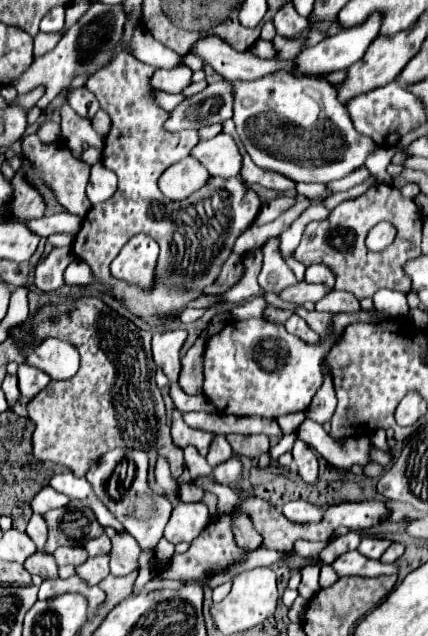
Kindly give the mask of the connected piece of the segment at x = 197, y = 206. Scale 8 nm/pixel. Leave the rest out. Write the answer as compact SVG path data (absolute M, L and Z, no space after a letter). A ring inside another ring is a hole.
M122 50L110 66L92 74L86 82L100 106L112 118L112 130L106 136L102 162L116 172L118 190L110 200L90 208L80 232L74 238L72 250L78 260L90 266L92 278L96 280L94 284L86 286L88 292L112 296L150 326L168 326L174 322L174 318L170 318L172 312L188 308L190 302L204 296L200 290L216 282L224 262L232 254L236 238L248 226L252 226L262 204L260 196L250 190L240 176L208 180L204 188L182 202L162 202L162 192L158 188L160 174L190 154L190 150L198 144L198 134L195 129L176 134L164 130L162 124L168 118L168 112L156 106L150 98L152 86L148 84L148 78L154 74L154 70L156 68L136 62L132 54ZM162 210L168 216L162 216ZM140 232L156 238L160 246L154 284L150 288L120 282L120 278L112 278L110 272L110 262L116 258L120 248Z

